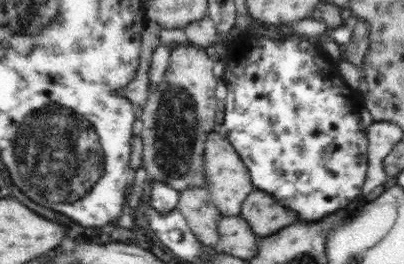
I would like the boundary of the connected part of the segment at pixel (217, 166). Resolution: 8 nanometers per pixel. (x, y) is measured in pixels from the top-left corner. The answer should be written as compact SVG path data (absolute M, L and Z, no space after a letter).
M215 130L207 135L207 140L204 142L204 170L206 189L211 195L212 204L220 210L223 216L239 215L244 198L255 190L255 186L239 153Z

